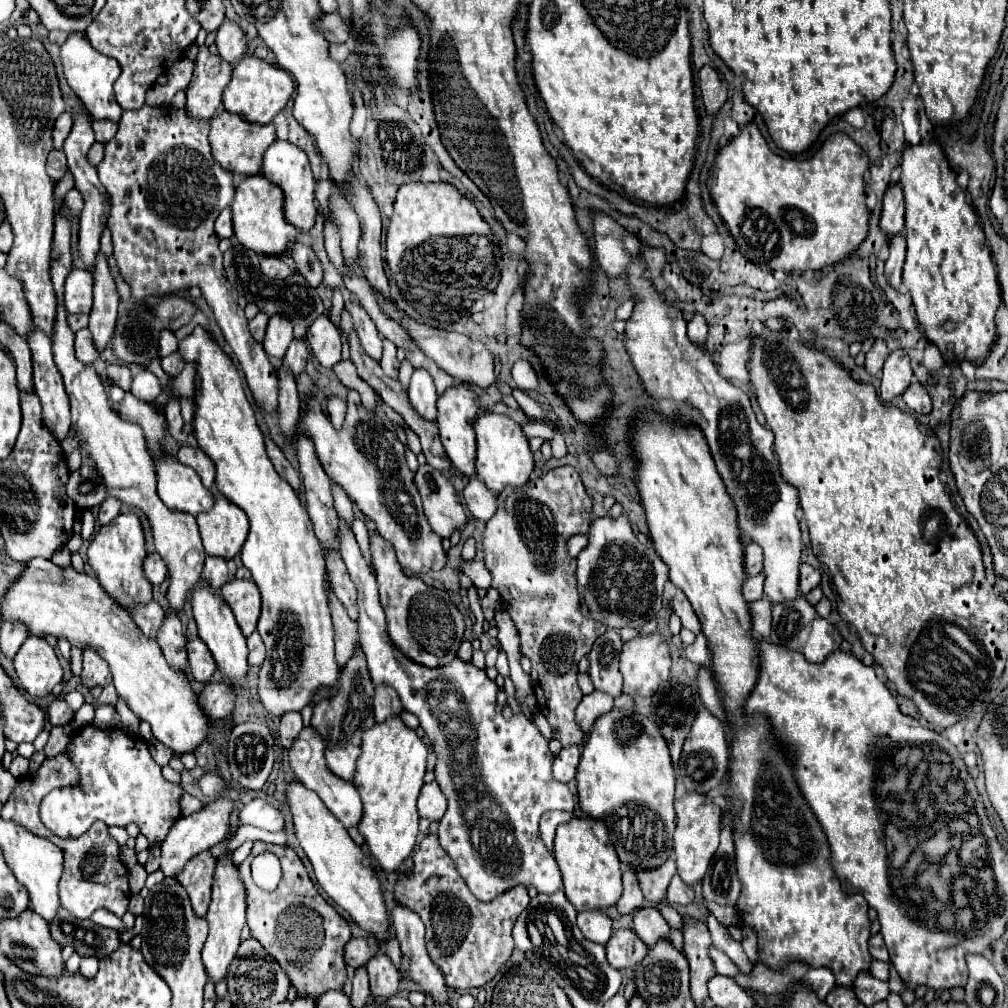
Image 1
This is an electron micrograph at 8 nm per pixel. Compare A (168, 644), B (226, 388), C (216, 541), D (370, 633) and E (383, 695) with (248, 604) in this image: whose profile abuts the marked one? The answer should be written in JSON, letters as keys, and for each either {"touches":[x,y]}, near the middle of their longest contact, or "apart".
{"A":"apart","B":{"touches":[260,602]},"C":"apart","D":"apart","E":"apart"}

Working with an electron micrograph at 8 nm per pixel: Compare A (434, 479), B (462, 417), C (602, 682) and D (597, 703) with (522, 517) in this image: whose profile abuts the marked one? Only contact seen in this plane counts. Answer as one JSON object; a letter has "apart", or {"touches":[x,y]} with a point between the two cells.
{"A":"apart","B":"apart","C":{"touches":[594,641]},"D":{"touches":[575,720]}}

